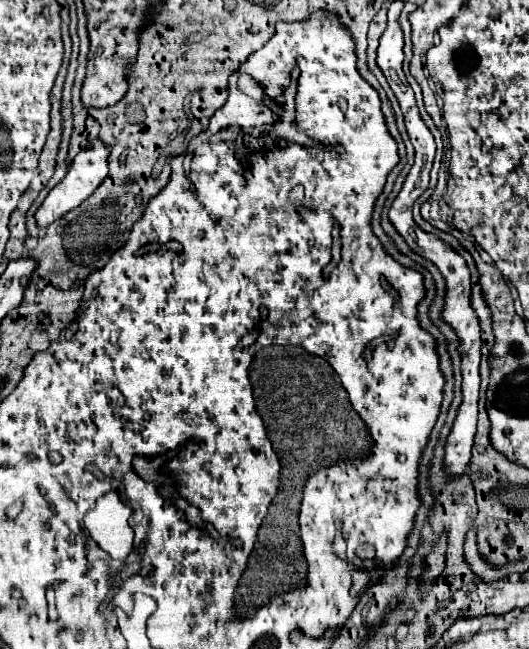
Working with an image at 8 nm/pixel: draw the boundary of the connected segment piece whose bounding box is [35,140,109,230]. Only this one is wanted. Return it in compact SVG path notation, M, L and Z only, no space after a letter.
M95 140L93 146L89 146L87 150L79 152L73 158L73 162L71 162L71 166L67 170L67 176L47 194L47 198L43 200L43 204L39 206L39 210L35 212L35 222L37 222L39 230L45 230L49 224L53 224L57 218L61 218L67 212L71 212L73 208L77 208L87 196L91 196L95 192L95 188L107 176L107 156L109 156L109 152L107 152L105 144L101 140Z

